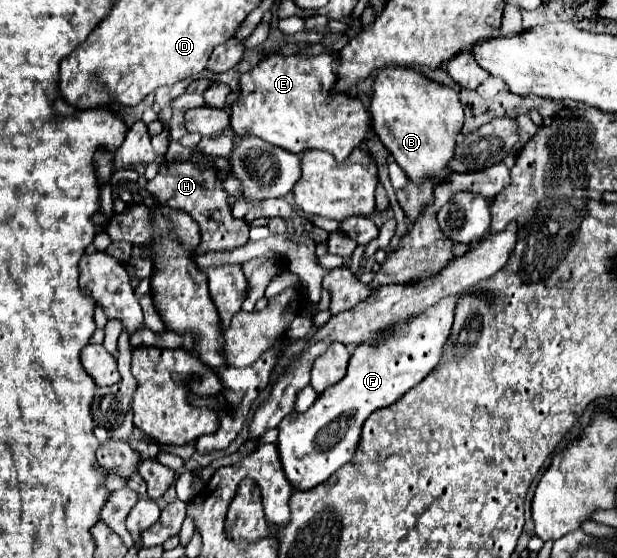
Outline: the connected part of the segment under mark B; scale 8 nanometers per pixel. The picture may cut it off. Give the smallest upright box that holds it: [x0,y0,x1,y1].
[369,69,465,185]

